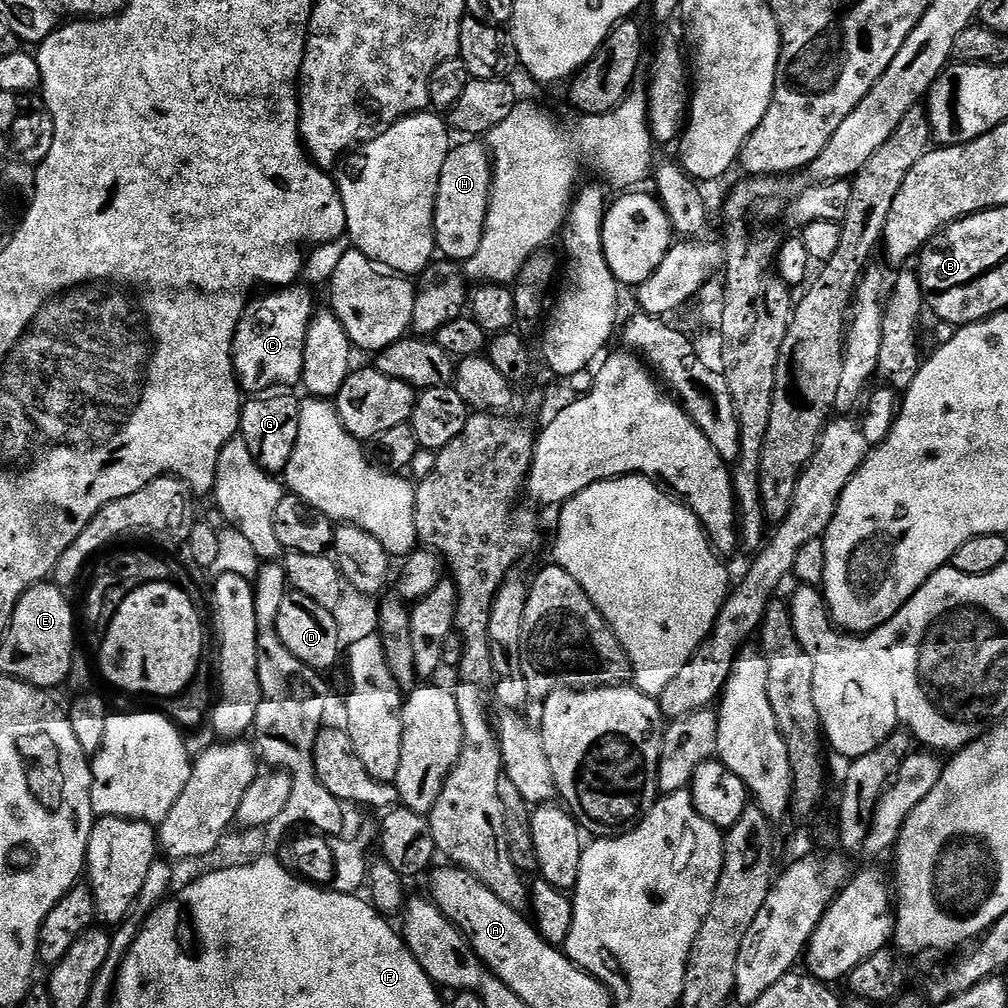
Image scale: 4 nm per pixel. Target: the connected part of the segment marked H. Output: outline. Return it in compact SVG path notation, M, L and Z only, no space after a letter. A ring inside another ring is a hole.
M460 142L448 151L438 178L438 198L434 214L436 251L443 259L463 262L474 258L486 230L486 214L492 201L492 157L480 142Z

